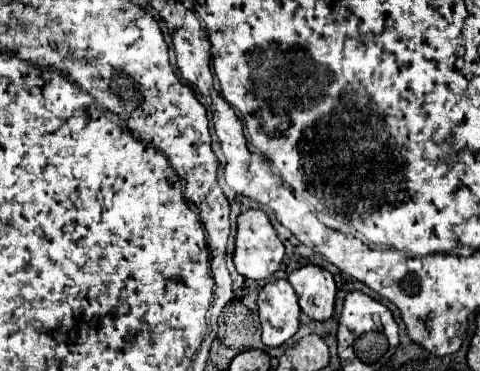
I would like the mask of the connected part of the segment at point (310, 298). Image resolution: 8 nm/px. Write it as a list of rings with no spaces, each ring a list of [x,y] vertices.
[[[304,265],[290,273],[292,283],[302,311],[316,321],[326,321],[334,313],[336,283],[330,271],[318,265]]]

